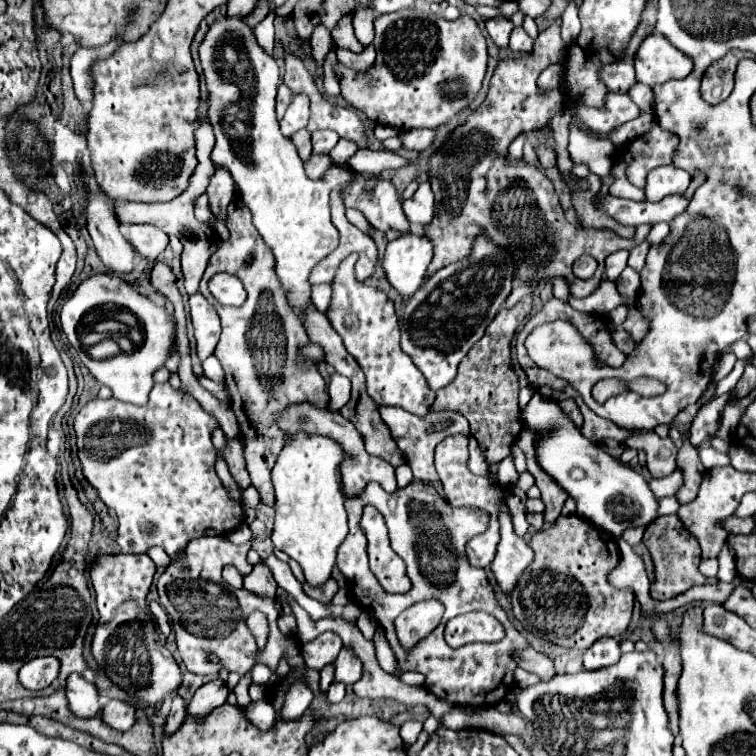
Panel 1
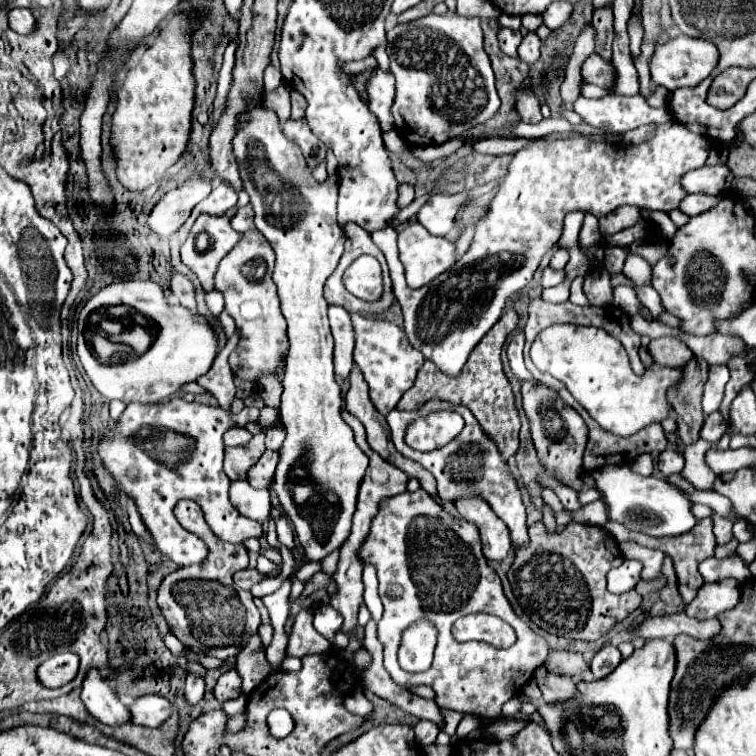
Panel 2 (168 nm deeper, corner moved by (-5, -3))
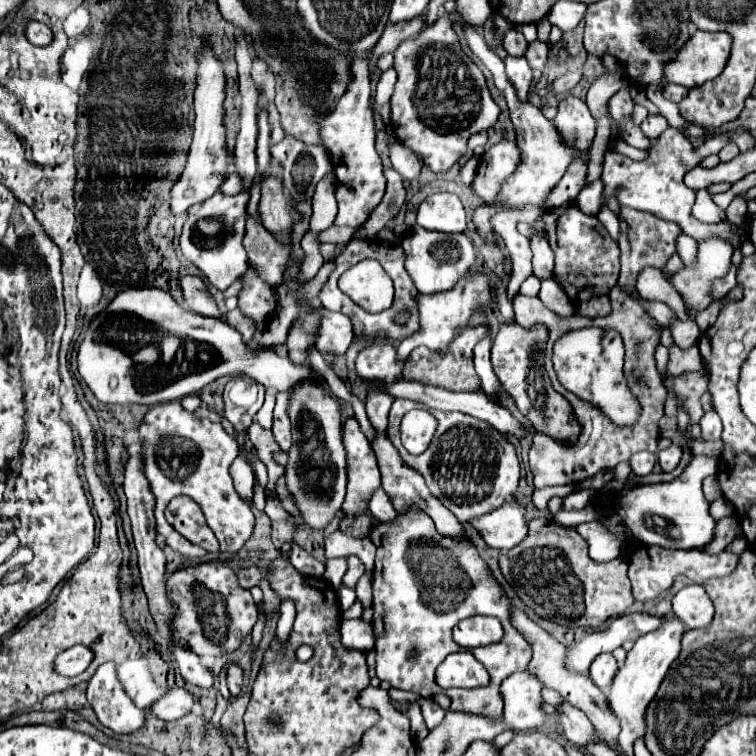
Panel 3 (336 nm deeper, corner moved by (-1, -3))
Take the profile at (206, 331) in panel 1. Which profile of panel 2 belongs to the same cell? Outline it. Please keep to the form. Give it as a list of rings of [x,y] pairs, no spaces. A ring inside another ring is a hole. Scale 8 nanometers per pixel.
[[[213,290],[213,292],[209,292],[207,296],[205,296],[205,302],[207,302],[207,306],[209,306],[209,310],[215,314],[215,316],[219,316],[219,312],[223,310],[223,296],[221,296],[221,292],[217,292],[217,290]]]

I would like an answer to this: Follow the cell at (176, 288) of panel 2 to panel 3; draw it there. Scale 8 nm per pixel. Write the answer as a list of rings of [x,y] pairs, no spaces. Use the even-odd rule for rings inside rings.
[[[181,276],[181,290],[187,302],[187,308],[203,314],[203,316],[217,316],[223,318],[223,314],[217,310],[217,304],[213,300],[213,296],[209,294],[205,282],[199,276]]]

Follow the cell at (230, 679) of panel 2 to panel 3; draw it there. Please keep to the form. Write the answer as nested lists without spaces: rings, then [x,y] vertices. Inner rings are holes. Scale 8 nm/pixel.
[[[235,664],[227,668],[227,686],[229,686],[231,696],[237,698],[239,692],[241,692],[241,686],[243,686],[243,670]]]

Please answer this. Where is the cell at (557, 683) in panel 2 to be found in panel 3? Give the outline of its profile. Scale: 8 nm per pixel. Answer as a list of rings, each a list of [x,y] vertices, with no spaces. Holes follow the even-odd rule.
[[[563,700],[561,706],[557,706],[557,716],[559,716],[559,724],[563,728],[563,734],[569,742],[573,742],[577,746],[585,746],[587,742],[591,742],[595,738],[593,724],[587,720],[587,716],[577,706],[569,704],[567,700]]]

